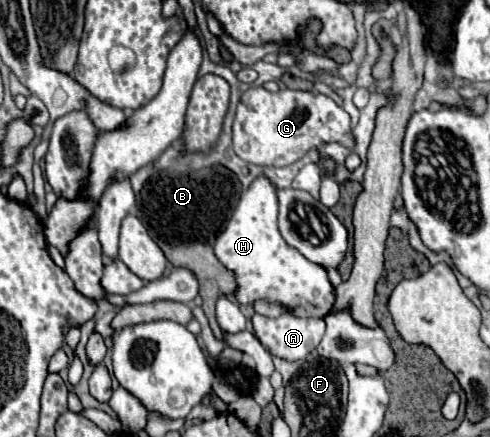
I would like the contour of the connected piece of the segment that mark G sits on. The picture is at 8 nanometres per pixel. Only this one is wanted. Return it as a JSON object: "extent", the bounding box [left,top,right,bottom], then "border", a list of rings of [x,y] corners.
{"extent":[233,86,355,166],"border":[[[263,86],[249,88],[247,92],[243,92],[233,122],[233,148],[241,160],[259,166],[289,166],[297,162],[301,156],[305,156],[309,150],[321,148],[323,144],[329,142],[339,142],[349,150],[353,150],[355,146],[349,114],[327,94],[309,92],[309,90],[291,90],[291,88],[281,88],[279,92],[271,94]]]}

